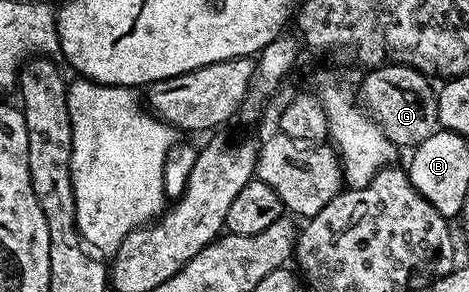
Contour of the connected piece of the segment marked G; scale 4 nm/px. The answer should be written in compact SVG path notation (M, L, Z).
M383 64L365 71L360 102L395 148L419 146L439 129L438 95L431 79L414 66Z

